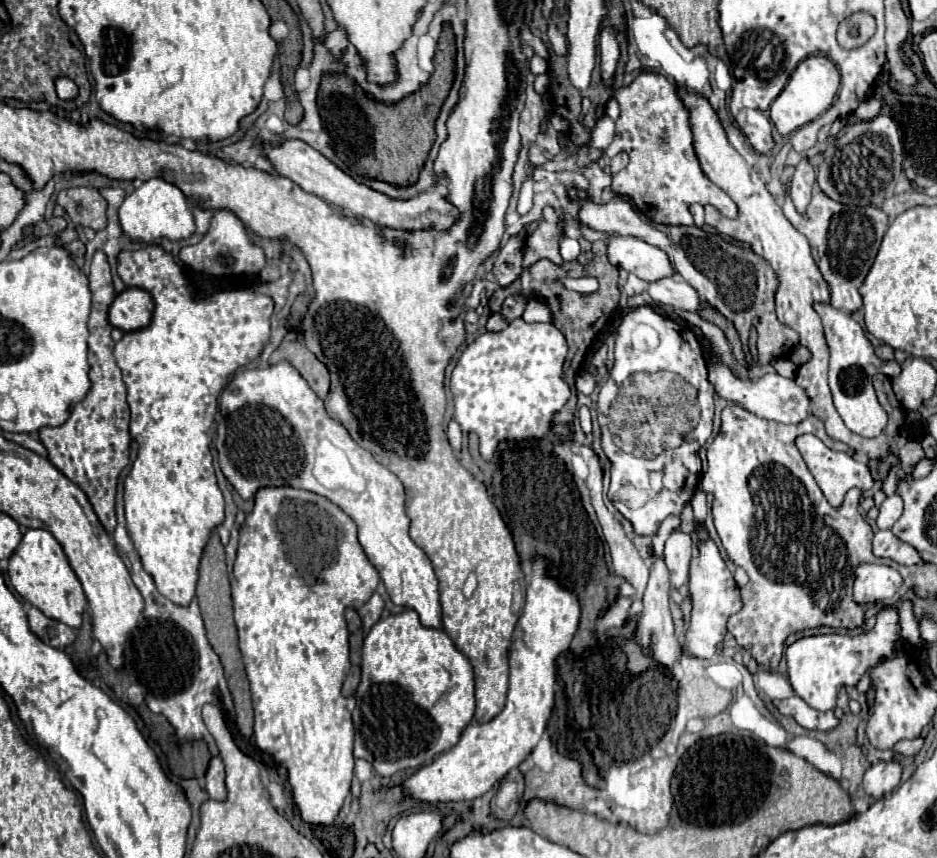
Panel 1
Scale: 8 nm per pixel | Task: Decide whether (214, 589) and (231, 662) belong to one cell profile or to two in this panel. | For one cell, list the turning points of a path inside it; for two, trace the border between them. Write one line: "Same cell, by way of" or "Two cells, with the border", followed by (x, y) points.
Same cell, by way of (223, 626)

